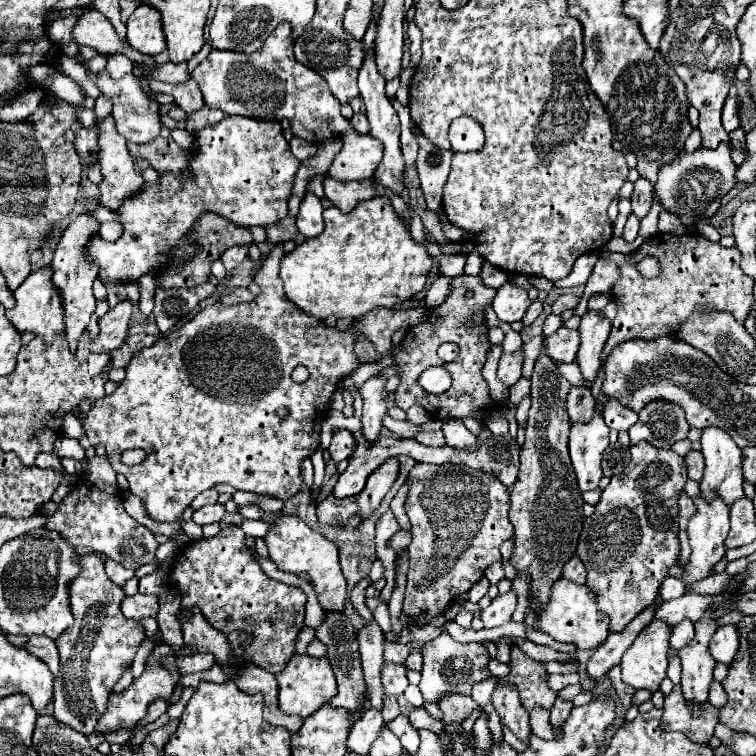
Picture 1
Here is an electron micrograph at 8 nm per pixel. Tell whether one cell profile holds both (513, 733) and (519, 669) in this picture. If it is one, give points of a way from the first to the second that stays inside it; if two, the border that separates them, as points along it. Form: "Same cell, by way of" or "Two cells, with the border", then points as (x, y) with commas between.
Two cells, with the border (502, 683), (511, 684), (512, 686), (516, 687), (522, 706), (524, 706), (524, 708), (527, 711), (529, 711)

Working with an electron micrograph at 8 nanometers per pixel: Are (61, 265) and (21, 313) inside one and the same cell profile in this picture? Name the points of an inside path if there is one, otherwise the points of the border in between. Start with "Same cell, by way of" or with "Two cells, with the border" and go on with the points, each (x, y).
Two cells, with the border (50, 267), (52, 269), (52, 284), (55, 285), (57, 291), (60, 293), (60, 298), (62, 299), (65, 333)

